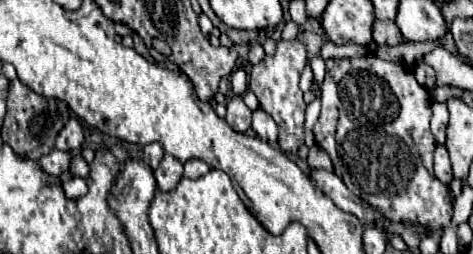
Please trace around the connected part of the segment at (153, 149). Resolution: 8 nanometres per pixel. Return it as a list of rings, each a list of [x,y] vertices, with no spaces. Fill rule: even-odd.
[[[159,142],[147,144],[147,146],[143,148],[143,160],[145,160],[153,170],[159,166],[161,158],[163,158],[163,146],[161,146]]]

